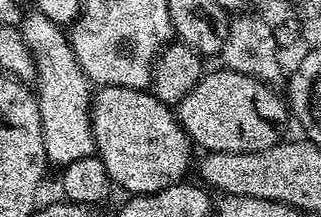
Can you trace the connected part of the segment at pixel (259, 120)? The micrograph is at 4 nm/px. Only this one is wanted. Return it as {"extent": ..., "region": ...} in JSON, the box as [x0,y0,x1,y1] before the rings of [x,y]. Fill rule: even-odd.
{"extent":[175,67,291,153],"region":[[[224,67],[206,72],[201,82],[182,99],[175,112],[194,146],[210,153],[254,153],[282,140],[285,120],[291,113],[276,88]]]}

